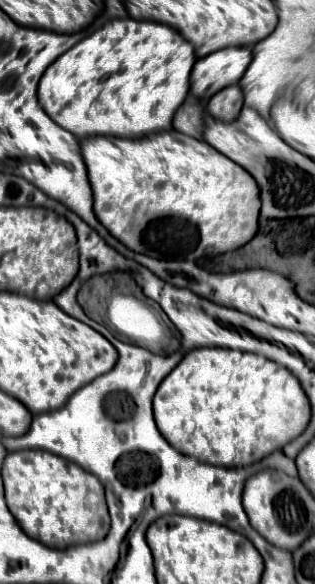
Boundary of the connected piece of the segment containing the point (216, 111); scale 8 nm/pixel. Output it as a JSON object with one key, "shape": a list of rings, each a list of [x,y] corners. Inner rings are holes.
{"shape":[[[237,83],[229,85],[227,89],[221,89],[207,103],[207,111],[215,119],[223,119],[223,121],[235,119],[237,113],[241,111],[241,107],[243,107],[243,91],[239,89]]]}

